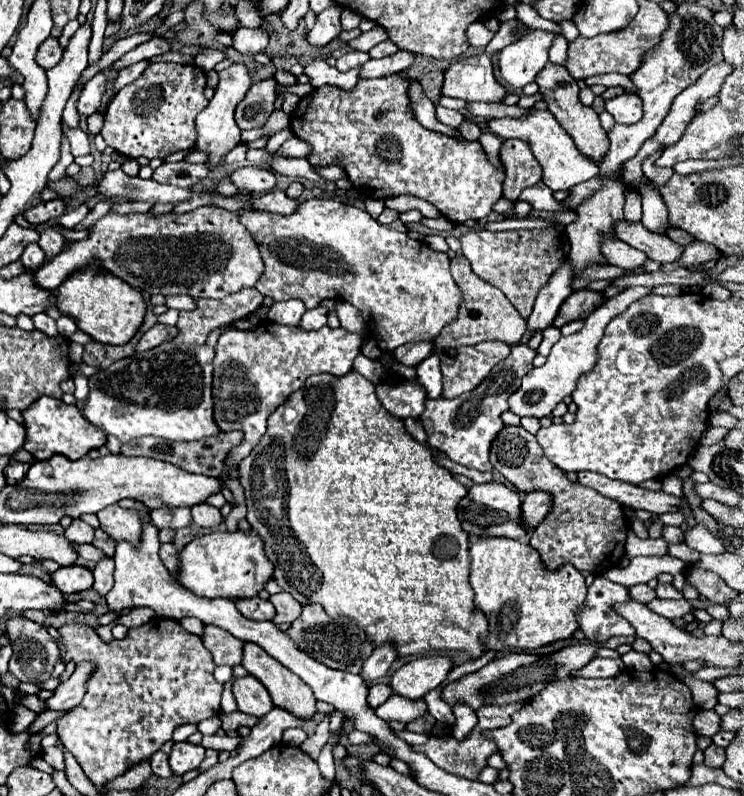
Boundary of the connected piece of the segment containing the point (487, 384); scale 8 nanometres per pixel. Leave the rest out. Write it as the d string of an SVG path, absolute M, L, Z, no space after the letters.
M513 345L509 357L495 365L489 373L489 377L485 377L481 381L479 387L475 387L469 393L463 393L455 399L427 399L425 403L425 411L421 413L419 421L427 433L427 443L431 447L437 447L439 451L443 451L451 461L465 465L469 469L477 469L477 471L491 471L491 463L489 463L489 445L495 439L495 435L501 431L501 413L507 411L507 399L513 391L517 391L517 387L521 385L521 377L533 369L533 357L537 355L535 349L531 349L529 345Z

